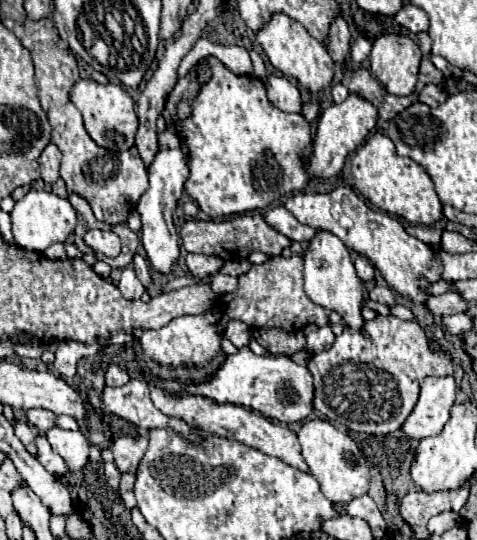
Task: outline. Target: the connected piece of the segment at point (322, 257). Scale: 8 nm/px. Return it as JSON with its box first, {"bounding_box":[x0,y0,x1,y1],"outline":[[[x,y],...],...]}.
{"bounding_box":[304,230,364,328],"outline":[[[318,230],[308,244],[308,250],[304,252],[304,290],[312,302],[340,312],[340,316],[350,328],[362,328],[364,324],[360,316],[364,300],[362,280],[354,270],[348,248],[330,232]]]}

